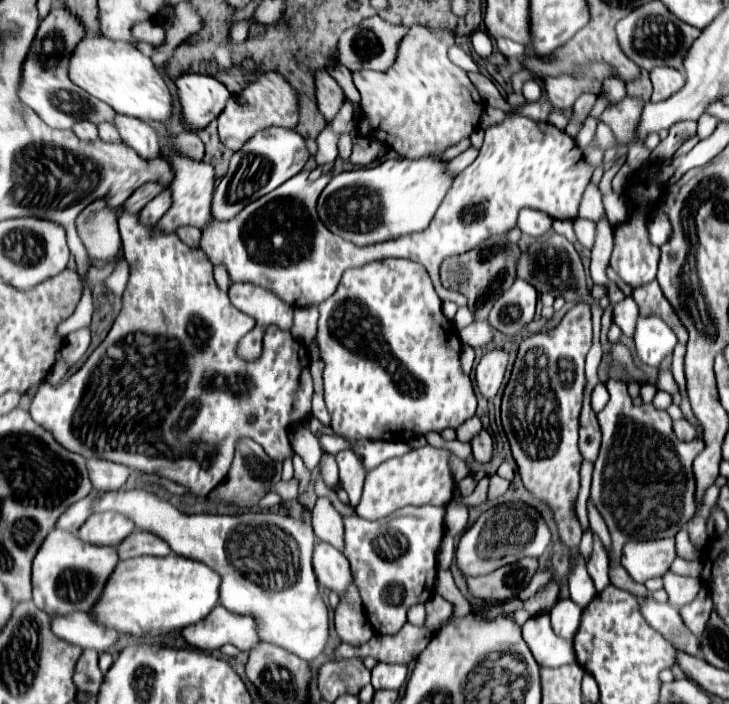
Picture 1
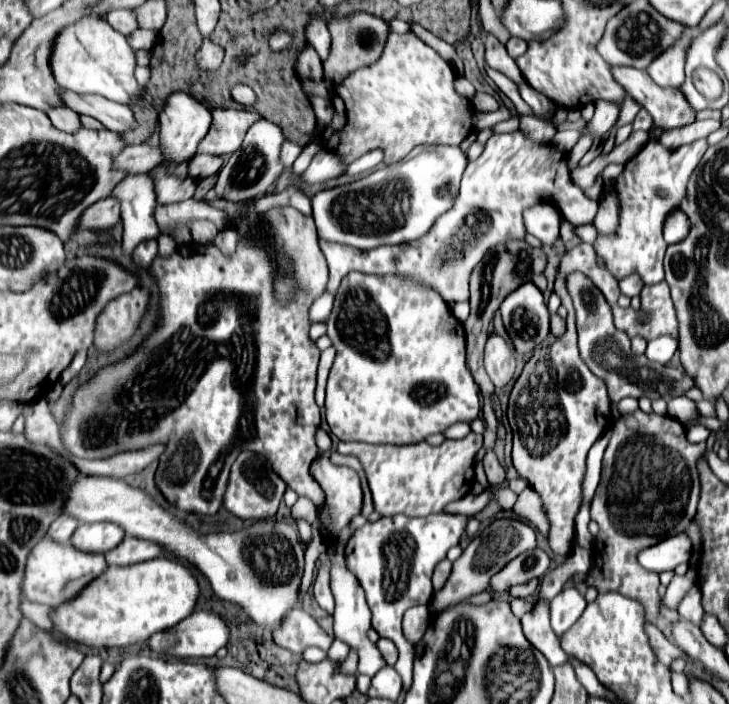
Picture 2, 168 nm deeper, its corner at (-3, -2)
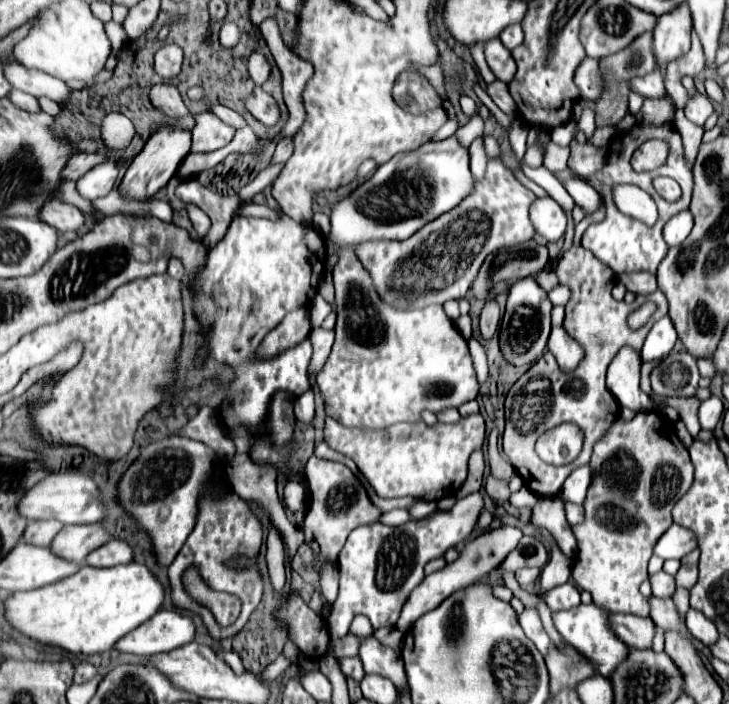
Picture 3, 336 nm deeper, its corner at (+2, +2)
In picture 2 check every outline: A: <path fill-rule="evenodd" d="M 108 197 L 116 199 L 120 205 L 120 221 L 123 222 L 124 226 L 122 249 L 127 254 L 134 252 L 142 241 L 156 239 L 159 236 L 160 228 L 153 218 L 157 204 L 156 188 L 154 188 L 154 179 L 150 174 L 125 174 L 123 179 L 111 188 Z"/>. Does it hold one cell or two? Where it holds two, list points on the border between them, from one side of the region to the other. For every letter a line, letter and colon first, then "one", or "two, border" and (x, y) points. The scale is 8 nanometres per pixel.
A: one

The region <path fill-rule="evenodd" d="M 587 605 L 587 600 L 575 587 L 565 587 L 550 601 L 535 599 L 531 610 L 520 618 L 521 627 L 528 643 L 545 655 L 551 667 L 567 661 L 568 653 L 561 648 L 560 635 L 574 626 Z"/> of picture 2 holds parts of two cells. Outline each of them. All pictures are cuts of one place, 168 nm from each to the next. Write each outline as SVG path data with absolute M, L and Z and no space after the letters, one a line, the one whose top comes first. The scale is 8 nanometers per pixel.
M573 586L565 587L549 602L550 625L557 636L574 626L588 605L585 597Z
M535 599L531 610L520 618L521 627L528 643L545 655L549 665L561 665L568 653L561 648L560 636L550 625L550 602Z

